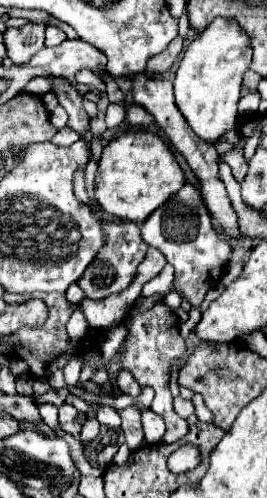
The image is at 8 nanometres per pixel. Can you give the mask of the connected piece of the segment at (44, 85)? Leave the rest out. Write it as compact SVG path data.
M34 77L34 79L28 81L24 91L28 91L28 93L48 93L50 89L52 89L52 85L46 77Z

